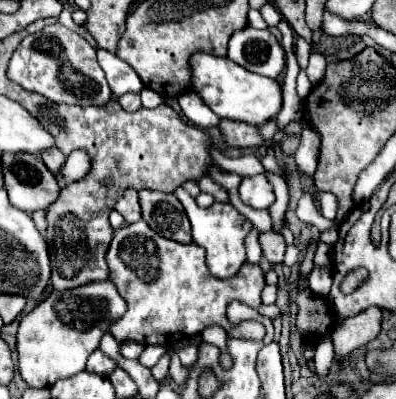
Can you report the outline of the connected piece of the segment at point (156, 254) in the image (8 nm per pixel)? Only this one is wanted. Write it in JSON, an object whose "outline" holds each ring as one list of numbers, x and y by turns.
{"outline":[[139,220,135,224,129,224,125,228,115,230,109,252,107,252,107,264,111,270,111,278,115,280,121,296,127,300,125,316,119,318,115,324,111,324,109,330,117,342,135,340,143,346,149,346,149,344,169,346,171,342,181,340,183,336,193,338,193,336,201,334,207,326,213,326,213,324,219,324,230,334,232,327,225,316,225,306,233,298,237,298,253,308,259,308,261,306,261,290,265,288,263,270,257,264,245,262,237,274,233,274,231,278,225,278,225,280,213,278,207,272,203,248,199,248,195,242,179,244,175,240,163,238,157,232,153,232,145,220]]}

